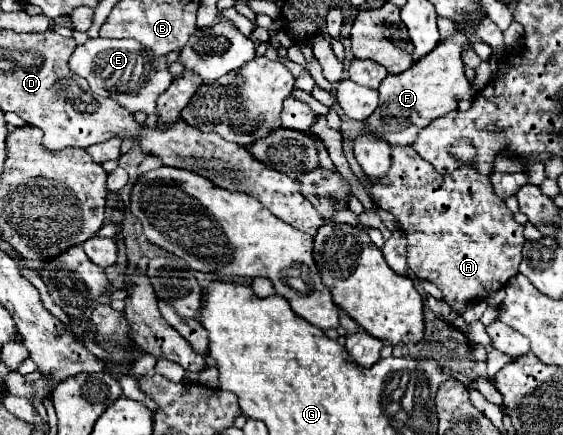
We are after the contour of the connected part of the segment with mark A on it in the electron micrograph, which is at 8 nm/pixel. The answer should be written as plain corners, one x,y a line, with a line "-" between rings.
456,140
450,153
460,162
460,168
452,174
438,174
414,152
412,146
392,146
390,172
386,172
382,180
370,184
370,198
382,210
388,210
398,218
400,228
408,238
408,266
412,274
420,280
434,280
434,284
444,292
446,302
462,314
468,302
490,296
518,274
518,266
522,262
524,226
514,220
506,202
496,196
490,178
482,176
472,166
476,162
476,148
468,140

